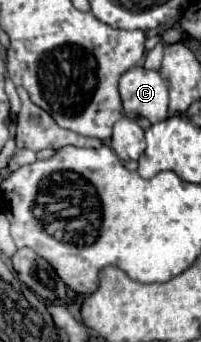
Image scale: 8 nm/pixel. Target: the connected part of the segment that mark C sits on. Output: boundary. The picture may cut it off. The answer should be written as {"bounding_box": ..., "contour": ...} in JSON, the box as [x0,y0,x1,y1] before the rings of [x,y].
{"bounding_box":[120,70,168,124],"contour":[[[128,70],[120,78],[120,96],[128,118],[144,116],[152,124],[168,118],[168,86],[156,70]]]}

